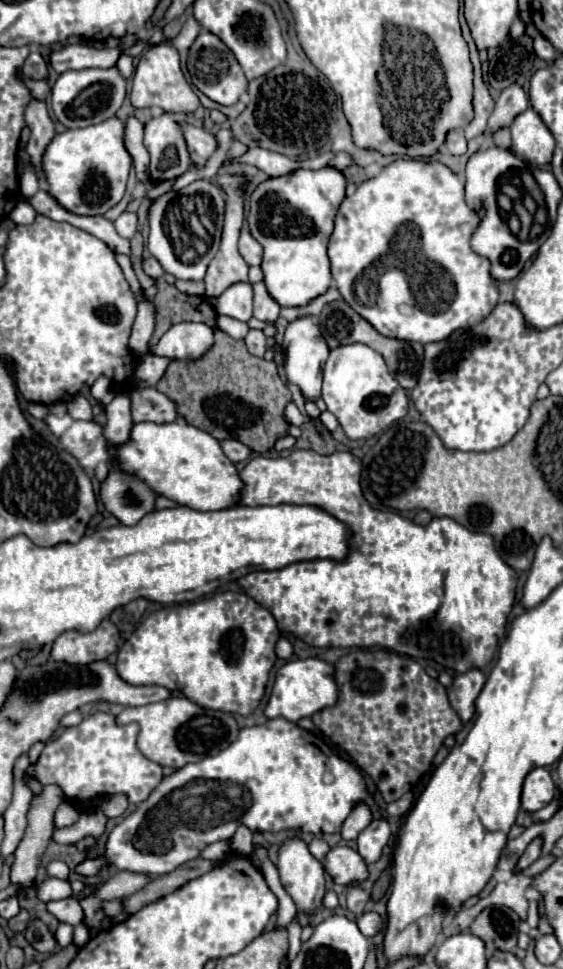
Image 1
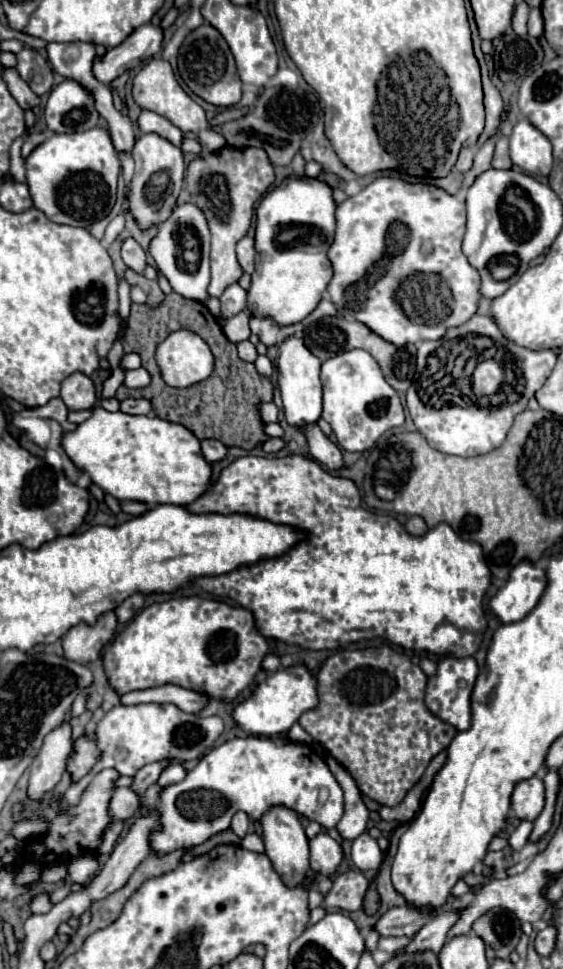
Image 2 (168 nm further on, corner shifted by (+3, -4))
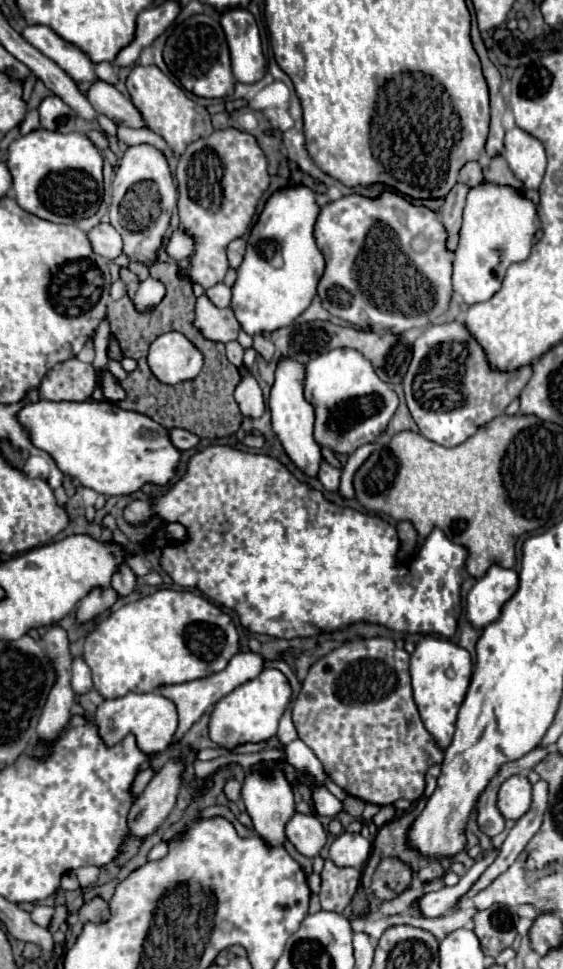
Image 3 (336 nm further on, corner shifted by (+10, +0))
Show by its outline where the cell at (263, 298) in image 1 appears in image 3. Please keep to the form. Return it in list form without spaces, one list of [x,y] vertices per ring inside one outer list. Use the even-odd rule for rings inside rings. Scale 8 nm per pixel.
[[[256,334],[254,336],[254,350],[264,358],[264,360],[270,360],[272,354],[274,354],[274,344],[270,340],[268,334]]]

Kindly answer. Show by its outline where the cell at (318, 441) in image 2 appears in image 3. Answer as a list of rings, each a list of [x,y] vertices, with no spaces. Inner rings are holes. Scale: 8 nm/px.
[[[322,462],[322,464],[320,464],[318,478],[320,478],[320,482],[324,484],[326,490],[338,490],[338,484],[340,484],[340,470],[334,468],[334,466],[328,464],[328,462]]]

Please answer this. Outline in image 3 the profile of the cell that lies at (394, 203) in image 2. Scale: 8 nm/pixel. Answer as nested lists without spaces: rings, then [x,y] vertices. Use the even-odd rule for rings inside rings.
[[[384,190],[376,198],[348,194],[320,210],[314,238],[326,258],[326,270],[318,284],[318,296],[330,314],[362,330],[390,330],[394,334],[434,324],[446,316],[454,296],[454,252],[448,248],[448,230],[440,222],[438,210],[416,206],[392,190]]]

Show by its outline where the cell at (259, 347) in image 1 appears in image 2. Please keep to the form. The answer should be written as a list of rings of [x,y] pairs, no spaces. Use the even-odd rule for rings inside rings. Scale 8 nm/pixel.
[[[243,340],[237,344],[237,350],[239,350],[239,358],[245,360],[245,362],[255,362],[257,358],[257,350],[255,346],[249,342],[249,340]]]

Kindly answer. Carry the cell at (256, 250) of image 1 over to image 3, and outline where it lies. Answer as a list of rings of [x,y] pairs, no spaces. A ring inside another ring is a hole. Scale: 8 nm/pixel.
[[[236,238],[228,244],[228,262],[230,268],[238,268],[244,260],[244,250],[246,250],[246,240],[244,238]]]

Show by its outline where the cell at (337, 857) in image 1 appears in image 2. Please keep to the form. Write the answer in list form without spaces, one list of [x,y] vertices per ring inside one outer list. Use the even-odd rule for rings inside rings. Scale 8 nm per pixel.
[[[325,832],[309,838],[309,866],[315,874],[331,876],[343,858],[341,846]]]

